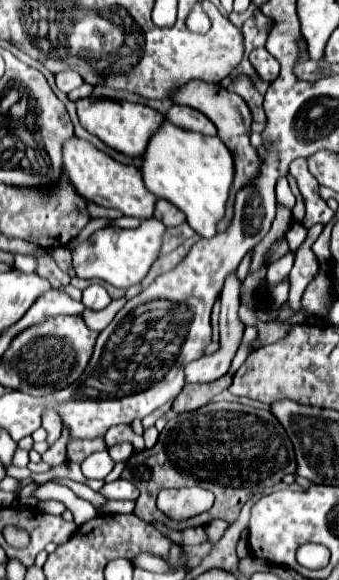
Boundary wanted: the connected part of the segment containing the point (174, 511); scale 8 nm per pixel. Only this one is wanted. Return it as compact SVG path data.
M201 487L165 489L165 515L175 521L191 519L213 505L213 493Z

